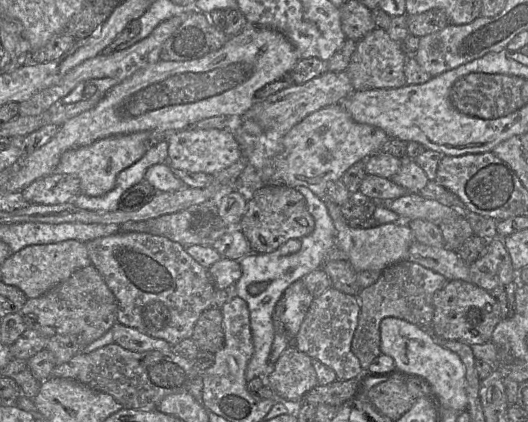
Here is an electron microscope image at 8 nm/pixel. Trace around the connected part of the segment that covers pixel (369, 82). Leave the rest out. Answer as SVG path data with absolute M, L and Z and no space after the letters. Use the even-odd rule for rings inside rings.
M376 28L357 41L356 49L345 71L349 75L354 91L399 88L407 84L404 74L406 60L401 42L392 40L386 30Z

